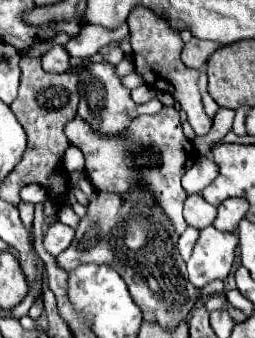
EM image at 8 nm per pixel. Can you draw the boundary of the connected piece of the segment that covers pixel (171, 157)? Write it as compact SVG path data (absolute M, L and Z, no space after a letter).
M173 106L163 108L153 116L137 116L131 124L115 136L101 134L91 128L89 122L75 116L65 124L65 136L73 146L77 146L85 156L85 174L91 180L93 188L99 192L115 192L115 194L131 194L137 188L147 188L153 194L155 204L165 212L169 222L175 226L177 234L183 234L187 222L183 220L183 200L187 198L181 178L187 168L197 158L197 152L191 140L185 138L181 130L179 112Z

